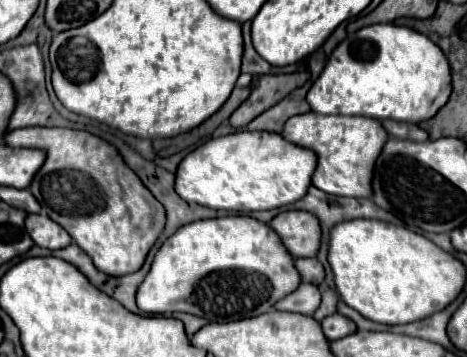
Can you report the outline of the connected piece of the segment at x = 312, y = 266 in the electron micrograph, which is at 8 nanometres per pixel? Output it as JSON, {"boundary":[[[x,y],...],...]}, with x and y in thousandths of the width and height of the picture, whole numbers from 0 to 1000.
{"boundary":[[[638,723],[634,751],[647,768],[651,790],[668,790],[668,796],[690,796],[694,790],[694,773],[698,773],[694,745],[677,723]]]}

